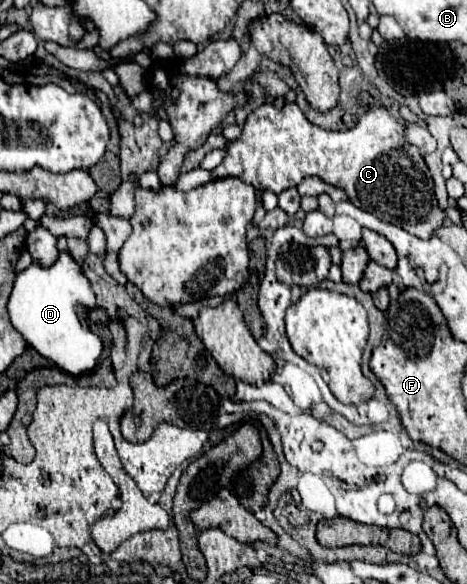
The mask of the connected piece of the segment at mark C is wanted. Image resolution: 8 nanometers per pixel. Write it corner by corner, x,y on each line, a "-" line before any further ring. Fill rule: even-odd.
286,103
284,107
276,105
260,105
254,109
244,123
242,137
226,145
228,157
212,171
212,177
240,177
244,183
260,187
264,191
274,191
276,195
282,193
288,187
296,187
304,177
320,177
324,183
330,183
334,187
340,187
348,193
348,199
356,203
356,207
364,211
372,211
378,219
384,219
388,223
396,223
404,231
428,239
438,227
442,227
442,221
446,213
438,207
438,201
434,197
434,185
430,171
424,163
424,157
420,155
416,145
410,145
404,139
404,123
390,115
386,107
372,107
368,109
356,123
356,127
348,131
326,131
316,125
312,125
296,103

